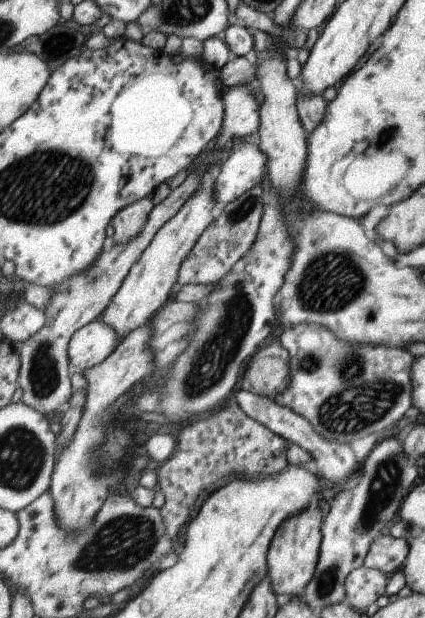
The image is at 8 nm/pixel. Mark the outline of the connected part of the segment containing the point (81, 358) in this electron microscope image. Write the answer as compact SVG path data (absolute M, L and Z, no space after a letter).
M100 318L82 327L72 337L69 347L73 369L99 366L119 349L120 335L111 324Z

